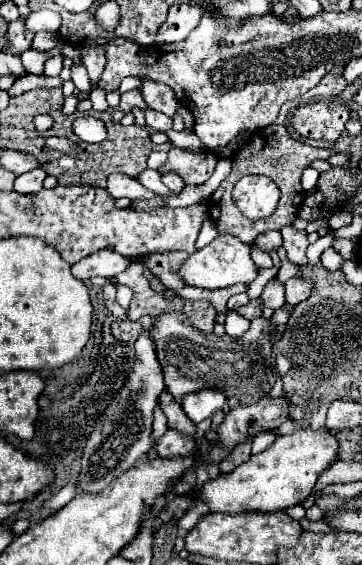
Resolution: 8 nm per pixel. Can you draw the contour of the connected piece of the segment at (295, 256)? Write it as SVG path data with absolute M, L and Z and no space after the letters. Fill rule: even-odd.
M284 225L282 227L282 247L286 249L286 255L292 263L296 265L304 265L306 263L306 247L308 247L308 239L306 239L306 231L298 231L292 225Z

